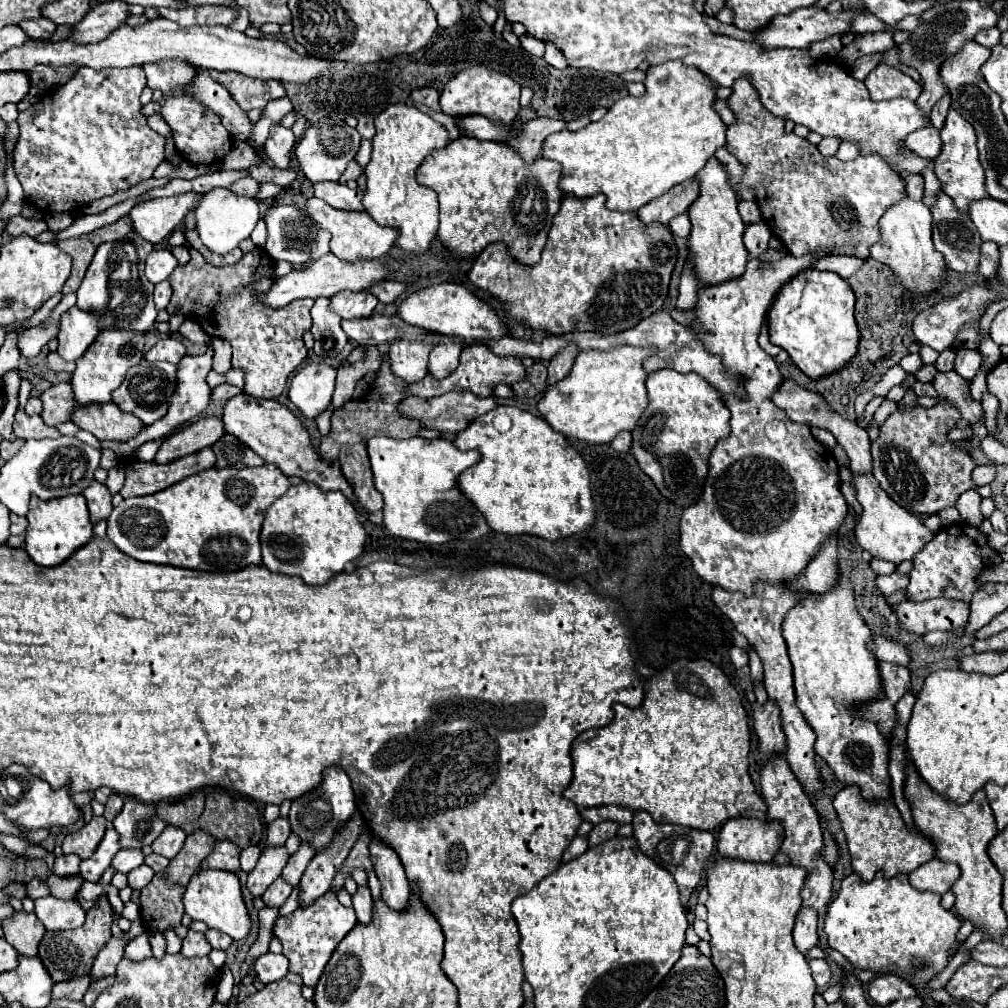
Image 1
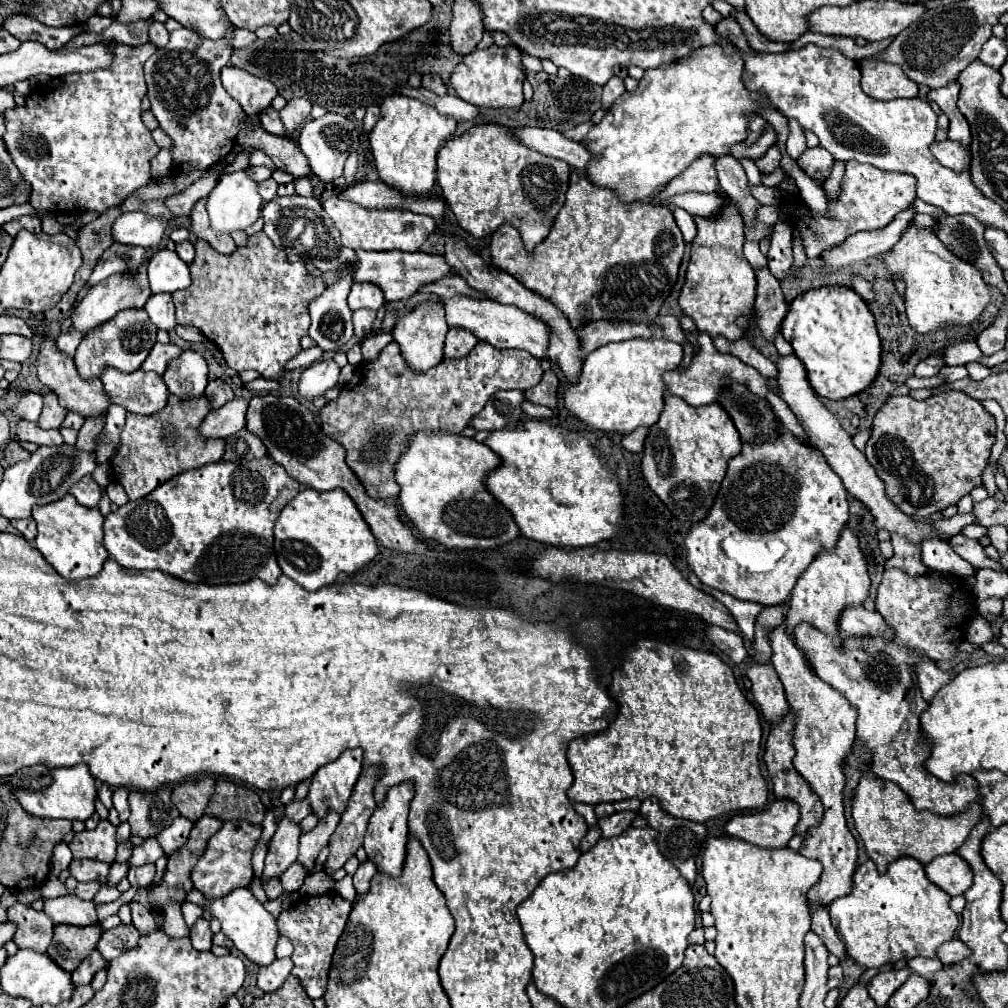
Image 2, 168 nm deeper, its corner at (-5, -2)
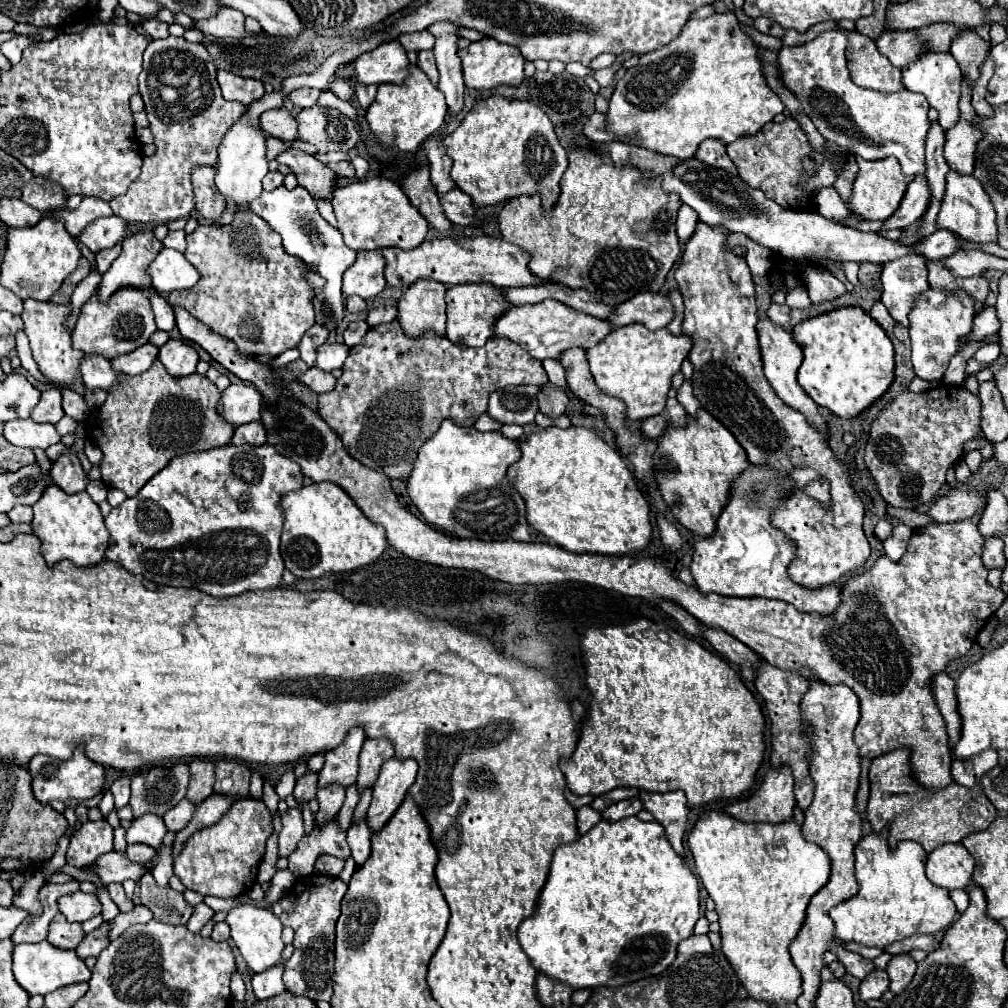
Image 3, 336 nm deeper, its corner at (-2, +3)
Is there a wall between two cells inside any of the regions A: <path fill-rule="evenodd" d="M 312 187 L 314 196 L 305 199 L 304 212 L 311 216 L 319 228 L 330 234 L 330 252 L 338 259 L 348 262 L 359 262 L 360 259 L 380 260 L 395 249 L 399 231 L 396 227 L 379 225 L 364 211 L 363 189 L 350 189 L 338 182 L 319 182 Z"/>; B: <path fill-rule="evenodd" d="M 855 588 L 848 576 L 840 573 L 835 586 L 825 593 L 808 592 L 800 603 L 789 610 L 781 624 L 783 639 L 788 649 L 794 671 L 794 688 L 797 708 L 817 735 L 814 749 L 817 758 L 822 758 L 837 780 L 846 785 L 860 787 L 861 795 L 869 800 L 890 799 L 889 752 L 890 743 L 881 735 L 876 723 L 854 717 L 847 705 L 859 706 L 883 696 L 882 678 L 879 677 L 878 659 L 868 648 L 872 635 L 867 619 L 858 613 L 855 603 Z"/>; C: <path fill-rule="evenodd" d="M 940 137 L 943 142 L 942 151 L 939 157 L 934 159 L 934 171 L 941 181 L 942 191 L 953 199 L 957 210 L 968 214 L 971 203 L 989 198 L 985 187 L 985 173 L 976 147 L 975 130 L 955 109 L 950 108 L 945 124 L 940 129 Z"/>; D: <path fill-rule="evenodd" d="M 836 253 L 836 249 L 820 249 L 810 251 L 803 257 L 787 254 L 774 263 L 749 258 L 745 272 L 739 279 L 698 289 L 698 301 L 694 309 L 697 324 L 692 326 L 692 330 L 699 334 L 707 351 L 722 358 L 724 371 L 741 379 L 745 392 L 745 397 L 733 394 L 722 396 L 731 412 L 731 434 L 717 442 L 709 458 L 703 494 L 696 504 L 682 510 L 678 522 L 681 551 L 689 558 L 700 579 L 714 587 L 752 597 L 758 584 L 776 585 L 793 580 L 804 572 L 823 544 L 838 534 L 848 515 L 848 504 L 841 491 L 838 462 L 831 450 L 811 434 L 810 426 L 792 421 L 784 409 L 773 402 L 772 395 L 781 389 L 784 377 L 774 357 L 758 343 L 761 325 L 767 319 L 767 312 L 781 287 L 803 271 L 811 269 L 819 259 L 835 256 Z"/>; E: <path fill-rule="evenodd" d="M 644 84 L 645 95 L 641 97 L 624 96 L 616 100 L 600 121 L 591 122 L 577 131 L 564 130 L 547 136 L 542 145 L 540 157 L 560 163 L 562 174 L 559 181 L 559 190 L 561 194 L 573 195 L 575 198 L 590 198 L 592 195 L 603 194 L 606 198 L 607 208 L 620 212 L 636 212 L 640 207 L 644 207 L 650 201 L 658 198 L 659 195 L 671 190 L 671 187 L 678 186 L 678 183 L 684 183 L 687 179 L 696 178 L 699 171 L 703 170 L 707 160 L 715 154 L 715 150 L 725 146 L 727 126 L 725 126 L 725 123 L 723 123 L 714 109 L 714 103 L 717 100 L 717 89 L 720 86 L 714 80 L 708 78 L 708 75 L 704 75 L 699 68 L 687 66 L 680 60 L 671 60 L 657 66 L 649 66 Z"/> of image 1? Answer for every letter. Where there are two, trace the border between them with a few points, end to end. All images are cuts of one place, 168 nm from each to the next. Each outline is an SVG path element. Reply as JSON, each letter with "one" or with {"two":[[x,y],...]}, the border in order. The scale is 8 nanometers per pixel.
{"A":{"two":[[314,196],[335,208],[363,210]]},"B":"one","C":"one","D":"one","E":"one"}

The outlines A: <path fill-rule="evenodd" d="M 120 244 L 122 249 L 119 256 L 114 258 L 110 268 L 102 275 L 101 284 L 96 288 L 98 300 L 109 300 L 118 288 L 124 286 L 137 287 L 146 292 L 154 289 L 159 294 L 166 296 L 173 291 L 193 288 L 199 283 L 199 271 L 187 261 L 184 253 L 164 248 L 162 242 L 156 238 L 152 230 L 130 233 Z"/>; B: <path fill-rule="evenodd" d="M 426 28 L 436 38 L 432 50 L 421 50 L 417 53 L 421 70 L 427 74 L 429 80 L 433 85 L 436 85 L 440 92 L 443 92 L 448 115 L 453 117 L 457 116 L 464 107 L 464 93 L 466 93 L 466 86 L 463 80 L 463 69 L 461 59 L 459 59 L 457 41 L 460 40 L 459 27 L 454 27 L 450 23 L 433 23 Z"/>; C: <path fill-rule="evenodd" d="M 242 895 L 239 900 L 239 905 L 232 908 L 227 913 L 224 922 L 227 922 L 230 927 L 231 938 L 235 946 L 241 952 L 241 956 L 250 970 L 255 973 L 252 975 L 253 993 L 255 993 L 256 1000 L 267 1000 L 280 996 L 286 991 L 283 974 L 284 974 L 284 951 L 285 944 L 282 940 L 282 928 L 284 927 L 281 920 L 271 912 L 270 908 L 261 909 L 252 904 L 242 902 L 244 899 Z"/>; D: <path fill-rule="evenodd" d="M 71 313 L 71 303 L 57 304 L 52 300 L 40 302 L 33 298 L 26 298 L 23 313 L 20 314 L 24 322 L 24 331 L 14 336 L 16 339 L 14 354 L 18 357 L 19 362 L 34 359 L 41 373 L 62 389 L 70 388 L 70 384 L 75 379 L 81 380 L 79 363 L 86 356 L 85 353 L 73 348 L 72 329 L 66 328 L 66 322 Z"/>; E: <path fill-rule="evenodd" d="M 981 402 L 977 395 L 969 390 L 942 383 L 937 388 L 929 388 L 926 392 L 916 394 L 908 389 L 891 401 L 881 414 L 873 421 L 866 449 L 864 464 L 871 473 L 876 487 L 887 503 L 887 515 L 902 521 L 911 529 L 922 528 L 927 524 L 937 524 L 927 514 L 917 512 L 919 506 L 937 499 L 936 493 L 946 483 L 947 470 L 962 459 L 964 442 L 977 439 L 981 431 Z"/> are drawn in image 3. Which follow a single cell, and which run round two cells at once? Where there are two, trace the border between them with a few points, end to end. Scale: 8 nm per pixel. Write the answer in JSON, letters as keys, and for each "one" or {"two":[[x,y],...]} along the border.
{"A":{"two":[[163,248],[147,267],[151,288]]},"B":{"two":[[433,49],[432,52],[437,70],[436,85]]},"C":{"two":[[282,966],[269,967],[255,973]]},"D":{"two":[[24,331],[31,355],[34,358]]},"E":{"two":[[887,505],[889,503],[893,506],[911,507],[916,510]]}}

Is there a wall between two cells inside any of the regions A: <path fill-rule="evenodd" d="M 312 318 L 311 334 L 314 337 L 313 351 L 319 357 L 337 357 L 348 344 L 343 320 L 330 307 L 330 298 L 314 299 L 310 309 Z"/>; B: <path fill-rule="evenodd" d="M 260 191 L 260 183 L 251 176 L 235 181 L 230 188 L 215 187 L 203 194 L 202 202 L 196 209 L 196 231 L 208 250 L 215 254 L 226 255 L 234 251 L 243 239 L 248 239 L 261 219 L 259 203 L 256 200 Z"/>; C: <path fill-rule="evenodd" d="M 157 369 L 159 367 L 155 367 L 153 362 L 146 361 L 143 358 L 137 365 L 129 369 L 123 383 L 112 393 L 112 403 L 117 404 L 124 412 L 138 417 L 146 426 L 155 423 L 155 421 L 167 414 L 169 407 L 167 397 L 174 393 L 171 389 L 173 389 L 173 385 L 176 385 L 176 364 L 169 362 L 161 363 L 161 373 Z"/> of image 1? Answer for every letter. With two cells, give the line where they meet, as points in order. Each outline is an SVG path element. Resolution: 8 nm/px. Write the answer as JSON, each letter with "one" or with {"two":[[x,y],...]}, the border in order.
{"A":"one","B":{"two":[[229,188],[236,194],[255,198]]},"C":"one"}

